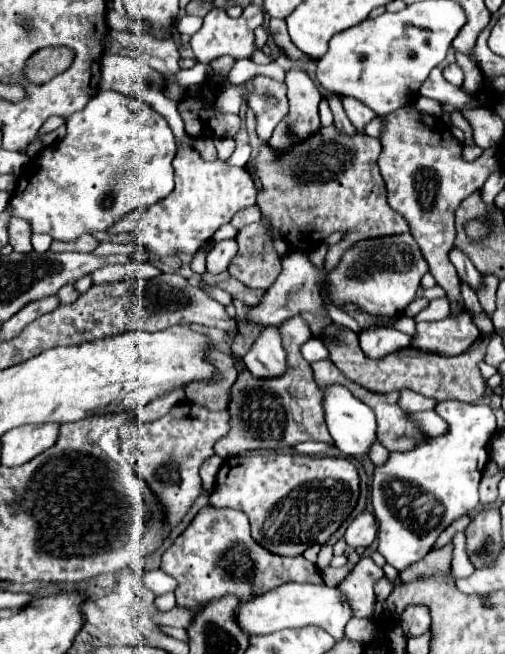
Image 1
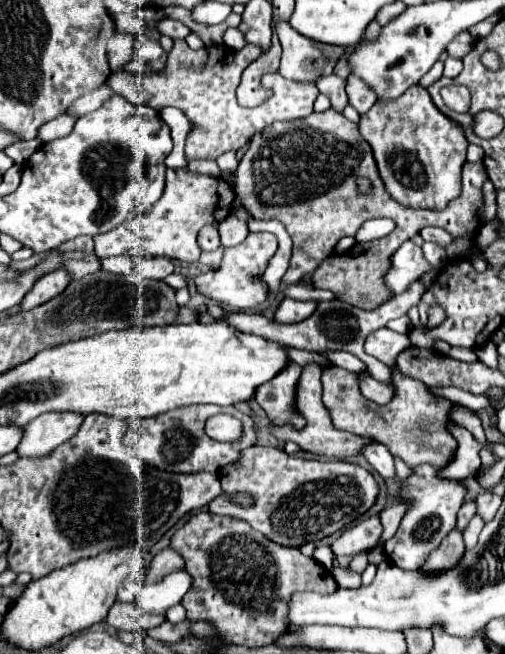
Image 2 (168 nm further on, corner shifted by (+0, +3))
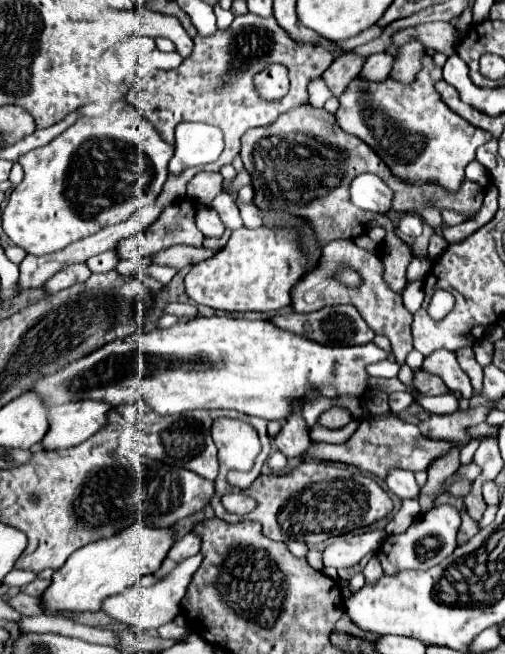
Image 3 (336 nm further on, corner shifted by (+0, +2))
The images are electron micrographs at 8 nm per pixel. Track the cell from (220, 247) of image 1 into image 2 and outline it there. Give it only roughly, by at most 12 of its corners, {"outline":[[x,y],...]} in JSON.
{"outline":[[234,214],[222,218],[222,246],[236,246],[248,236],[248,226]]}

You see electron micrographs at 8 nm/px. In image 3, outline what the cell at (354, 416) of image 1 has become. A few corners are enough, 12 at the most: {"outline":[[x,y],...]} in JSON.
{"outline":[[394,467],[386,485],[400,499],[412,499],[420,487],[414,473]]}

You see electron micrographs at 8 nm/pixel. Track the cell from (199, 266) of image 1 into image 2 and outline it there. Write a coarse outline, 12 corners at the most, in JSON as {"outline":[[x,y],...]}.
{"outline":[[204,226],[198,234],[202,250],[210,252],[220,246],[218,226]]}

